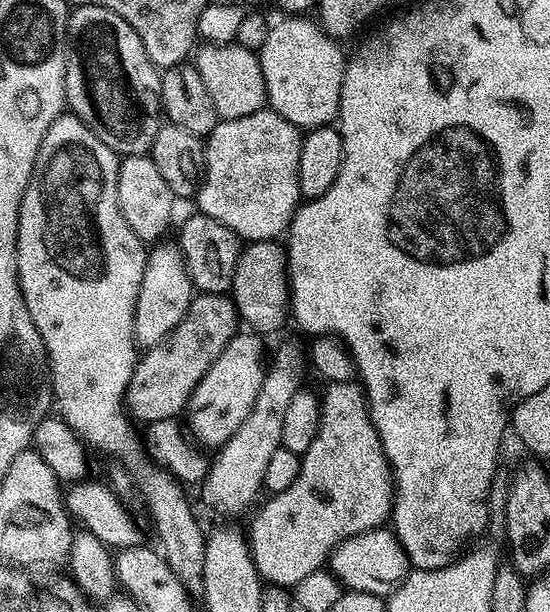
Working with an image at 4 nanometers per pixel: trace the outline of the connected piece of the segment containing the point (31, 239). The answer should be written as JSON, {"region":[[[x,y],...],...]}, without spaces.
{"region":[[[63,112],[55,120],[55,124],[51,124],[51,128],[47,128],[47,136],[43,136],[43,144],[39,144],[39,156],[35,160],[33,175],[27,184],[19,208],[19,232],[17,233],[19,284],[23,288],[23,300],[27,300],[27,312],[31,312],[31,320],[35,320],[35,328],[45,345],[47,371],[49,370],[50,376],[53,377],[54,395],[52,394],[52,397],[55,399],[55,406],[62,410],[58,411],[63,415],[65,423],[75,431],[82,442],[90,447],[95,446],[103,453],[117,458],[113,460],[116,460],[133,475],[136,489],[139,494],[141,490],[146,504],[149,505],[149,514],[153,517],[153,530],[157,533],[158,540],[161,541],[159,550],[166,564],[171,568],[171,572],[175,572],[175,580],[179,580],[179,584],[183,584],[183,588],[189,595],[201,596],[203,595],[203,556],[205,555],[206,535],[201,534],[201,528],[193,516],[193,510],[189,507],[188,500],[185,499],[186,487],[169,471],[158,468],[150,461],[143,445],[142,435],[133,431],[135,429],[134,423],[123,409],[127,384],[131,380],[131,372],[139,361],[139,347],[133,341],[133,321],[135,320],[135,300],[139,296],[139,284],[143,284],[147,246],[146,243],[139,240],[139,236],[135,236],[135,232],[131,232],[131,224],[127,224],[127,220],[123,220],[123,212],[119,208],[119,188],[117,187],[120,167],[119,155],[111,148],[107,148],[107,144],[103,144],[103,140],[99,140],[99,136],[95,136],[95,132],[91,132],[91,128],[87,124],[83,124],[83,120],[79,120],[76,114]]]}

